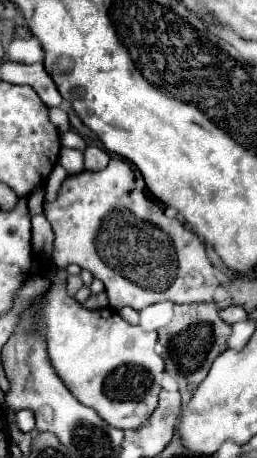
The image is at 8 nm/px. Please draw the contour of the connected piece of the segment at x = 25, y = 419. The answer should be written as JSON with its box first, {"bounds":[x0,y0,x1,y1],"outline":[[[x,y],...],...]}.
{"bounds":[16,409,35,432],"outline":[[[28,409],[20,410],[16,413],[17,428],[21,432],[31,432],[35,428],[35,418],[33,418],[33,412]]]}

